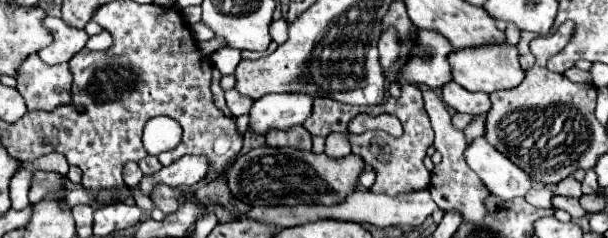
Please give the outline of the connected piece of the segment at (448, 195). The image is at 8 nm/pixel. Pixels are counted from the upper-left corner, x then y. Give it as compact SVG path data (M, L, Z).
M423 90L423 100L425 100L425 110L427 110L429 118L431 118L433 130L435 130L435 144L433 146L443 154L443 160L431 172L429 192L431 192L435 204L439 208L443 208L443 210L449 210L449 208L459 210L463 222L481 222L481 220L485 220L489 216L489 208L485 206L489 190L485 188L485 184L479 180L479 176L475 176L475 172L465 162L465 156L463 156L463 152L467 148L465 136L463 136L461 130L453 128L451 116L449 116L445 104L439 100L439 96L433 90Z

